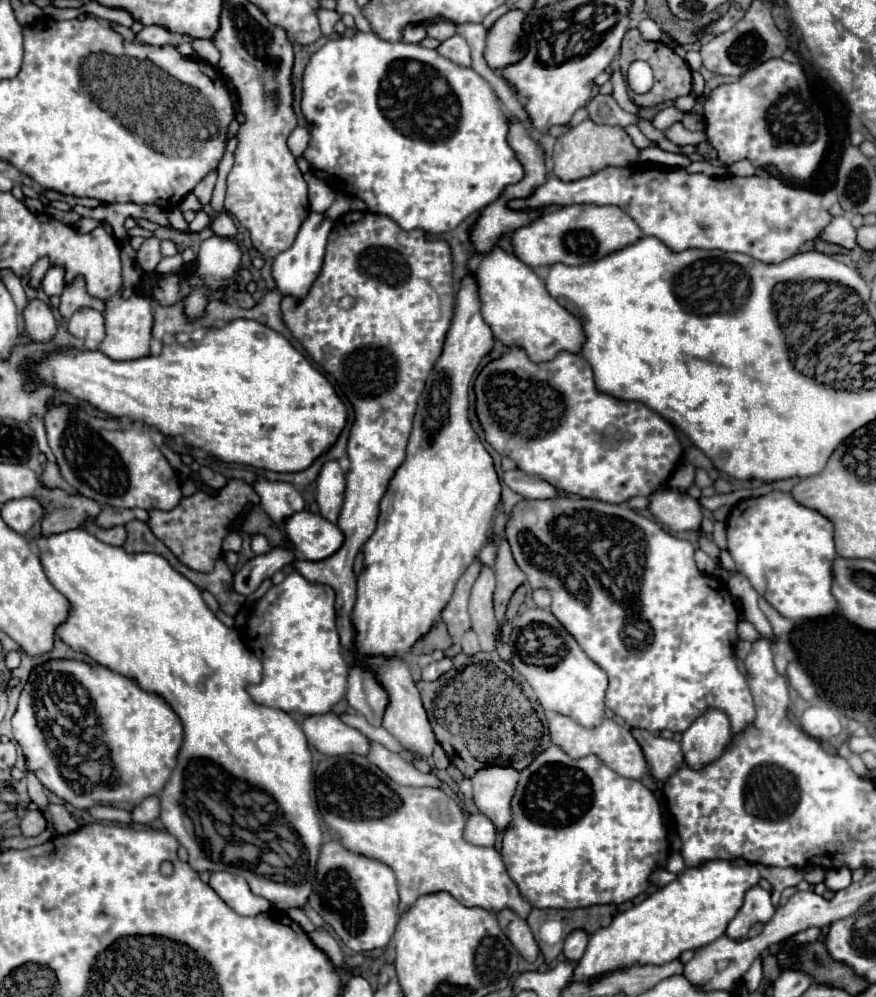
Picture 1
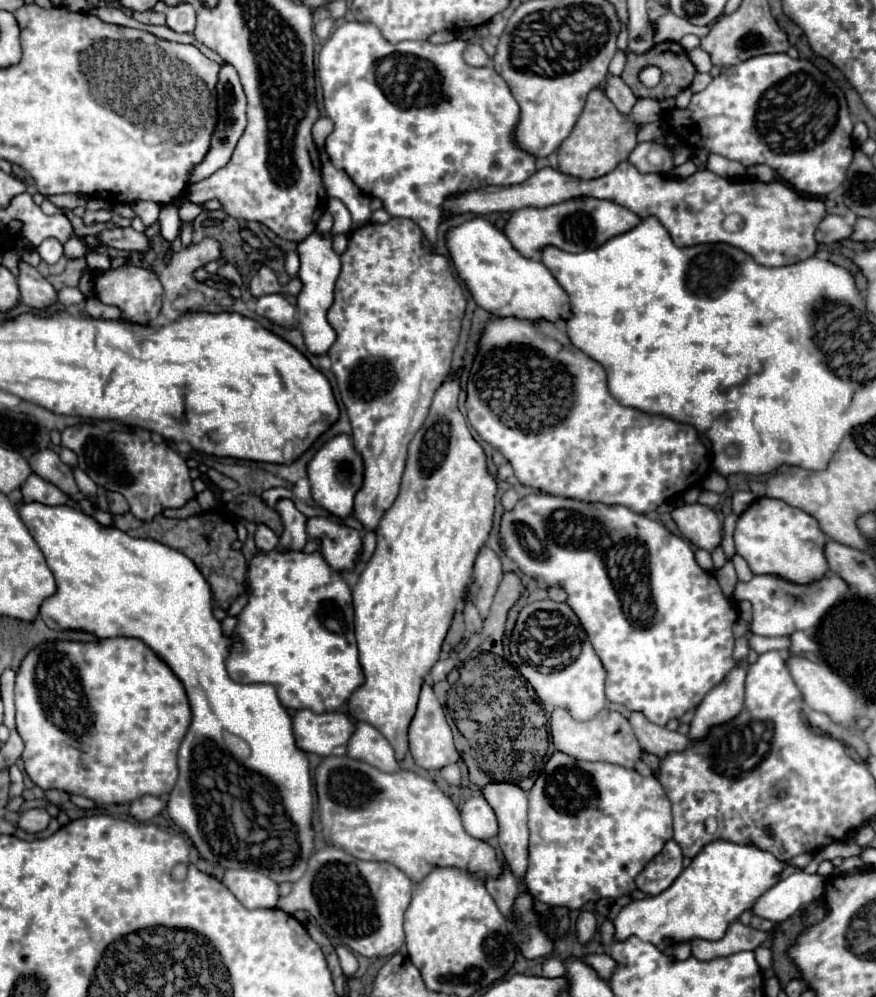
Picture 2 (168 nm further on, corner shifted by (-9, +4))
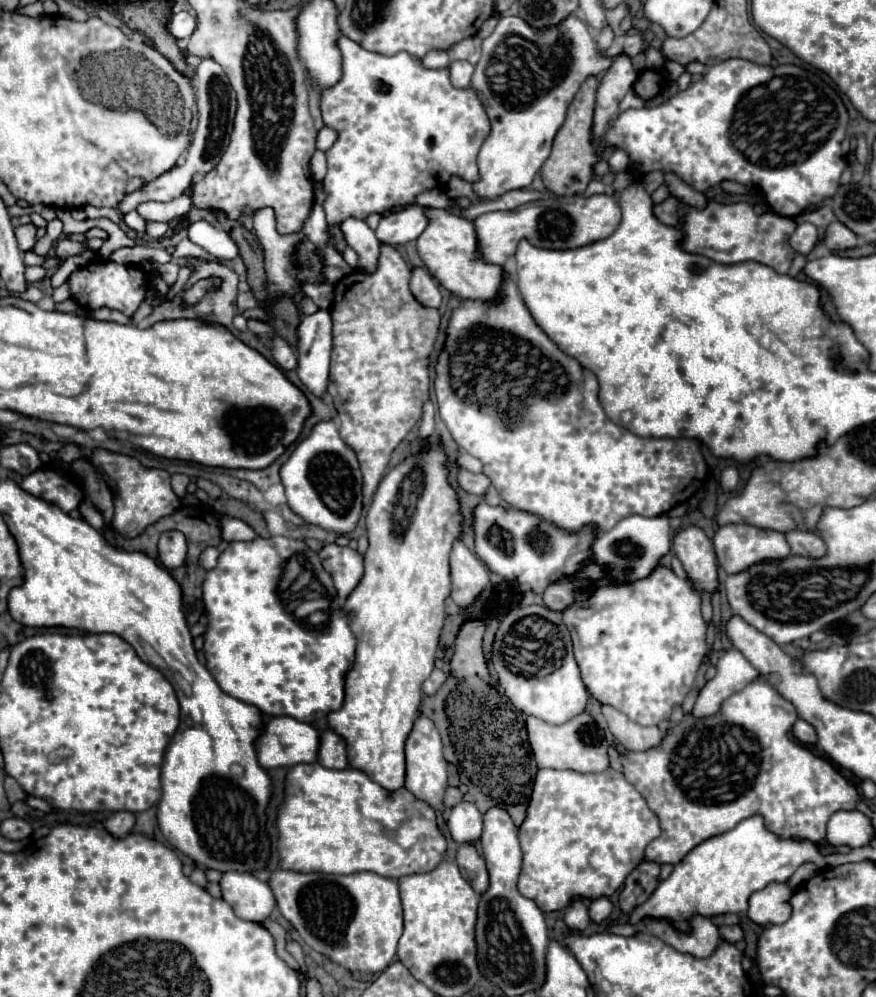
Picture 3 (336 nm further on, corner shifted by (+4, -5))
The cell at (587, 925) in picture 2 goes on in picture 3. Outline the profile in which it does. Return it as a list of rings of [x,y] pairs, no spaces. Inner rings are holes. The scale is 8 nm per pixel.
[[[576,898],[566,906],[566,914],[564,914],[564,922],[570,930],[584,930],[590,922],[588,918],[588,906],[584,900]]]

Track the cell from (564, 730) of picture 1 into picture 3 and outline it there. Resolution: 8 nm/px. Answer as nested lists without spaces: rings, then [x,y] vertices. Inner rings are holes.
[[[582,712],[560,726],[546,724],[540,718],[526,718],[528,742],[538,768],[568,768],[576,772],[600,772],[608,768],[608,740],[604,730],[594,722],[588,712]]]

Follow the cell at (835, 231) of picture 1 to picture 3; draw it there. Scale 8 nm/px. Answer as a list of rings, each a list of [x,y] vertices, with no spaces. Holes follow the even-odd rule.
[[[798,224],[794,234],[790,236],[790,246],[802,256],[806,256],[814,248],[816,240],[818,240],[818,230],[814,224]]]

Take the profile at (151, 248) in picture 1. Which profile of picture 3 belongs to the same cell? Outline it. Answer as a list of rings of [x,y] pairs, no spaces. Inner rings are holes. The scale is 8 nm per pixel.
[[[64,238],[64,240],[58,240],[58,244],[56,244],[56,256],[68,258],[68,256],[74,256],[74,254],[84,252],[84,248],[86,248],[84,242],[74,242],[74,240]]]

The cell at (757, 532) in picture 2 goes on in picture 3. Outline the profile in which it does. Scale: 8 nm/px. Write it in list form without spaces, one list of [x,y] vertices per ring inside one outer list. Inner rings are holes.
[[[748,524],[720,526],[712,538],[718,564],[728,572],[736,574],[760,558],[786,558],[790,554],[788,542],[782,532],[760,530]]]

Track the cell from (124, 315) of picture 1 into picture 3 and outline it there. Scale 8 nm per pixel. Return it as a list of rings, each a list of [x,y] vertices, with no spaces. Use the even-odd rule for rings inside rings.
[[[104,260],[104,262],[90,262],[88,266],[74,270],[68,276],[68,286],[70,286],[70,298],[78,304],[86,304],[88,308],[116,308],[120,312],[124,312],[126,316],[132,316],[136,312],[136,308],[140,306],[140,302],[146,296],[146,290],[150,288],[150,278],[148,274],[140,268],[140,266],[124,266],[124,264],[116,264],[112,260]]]

